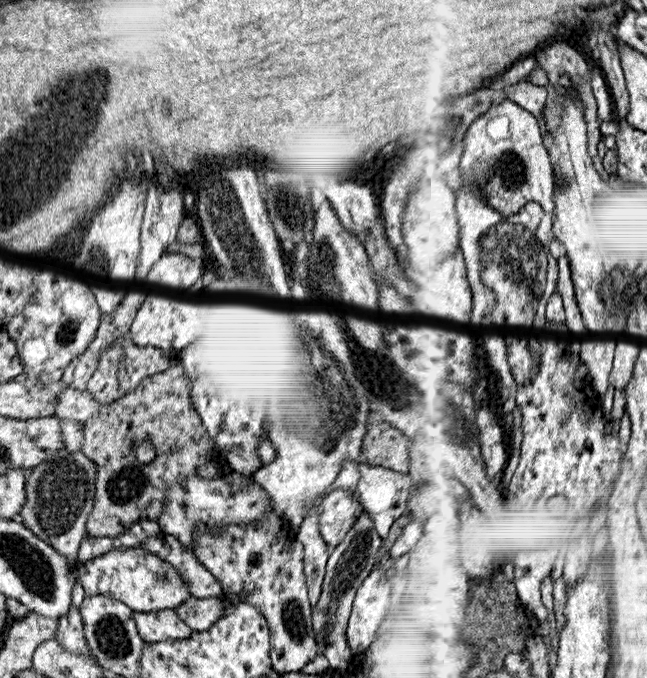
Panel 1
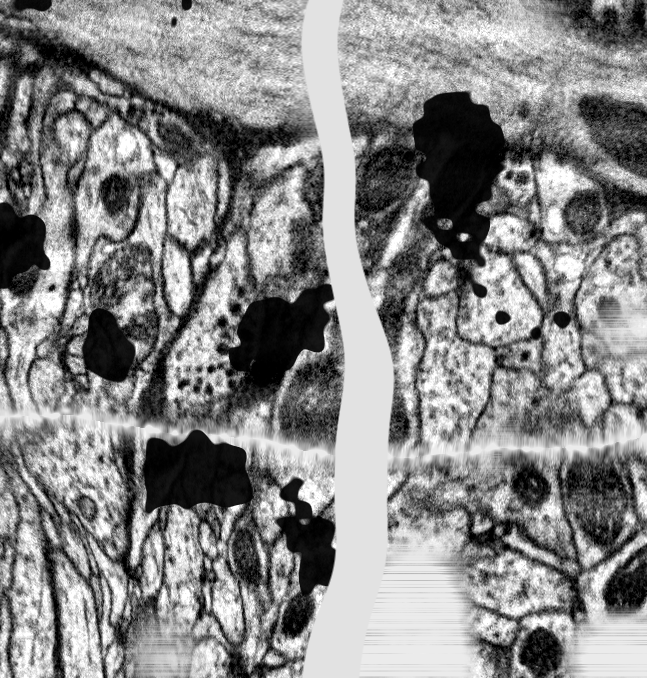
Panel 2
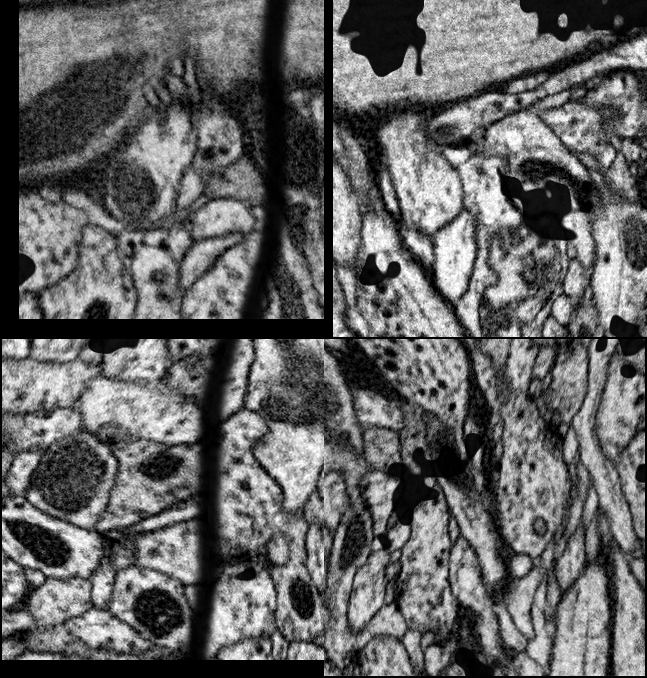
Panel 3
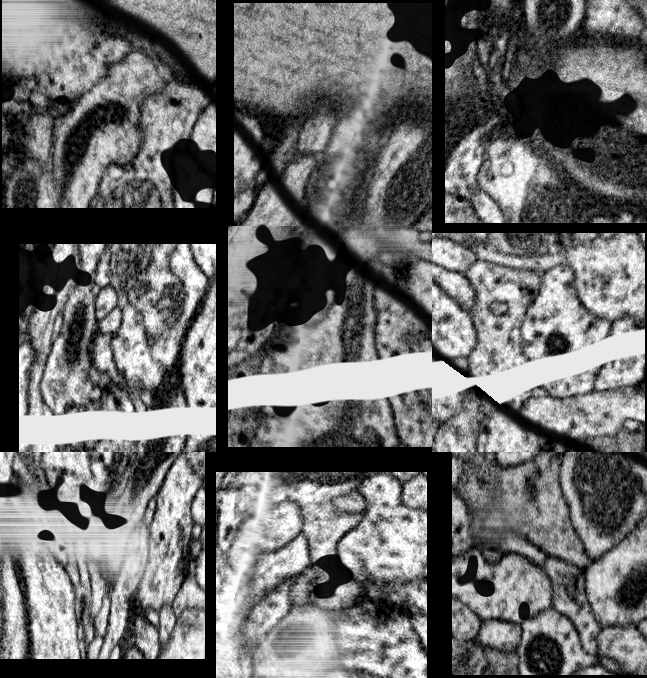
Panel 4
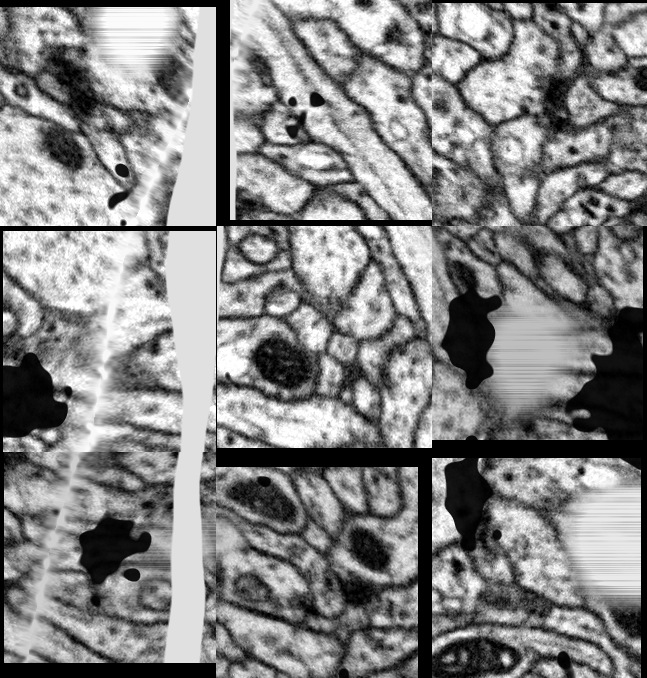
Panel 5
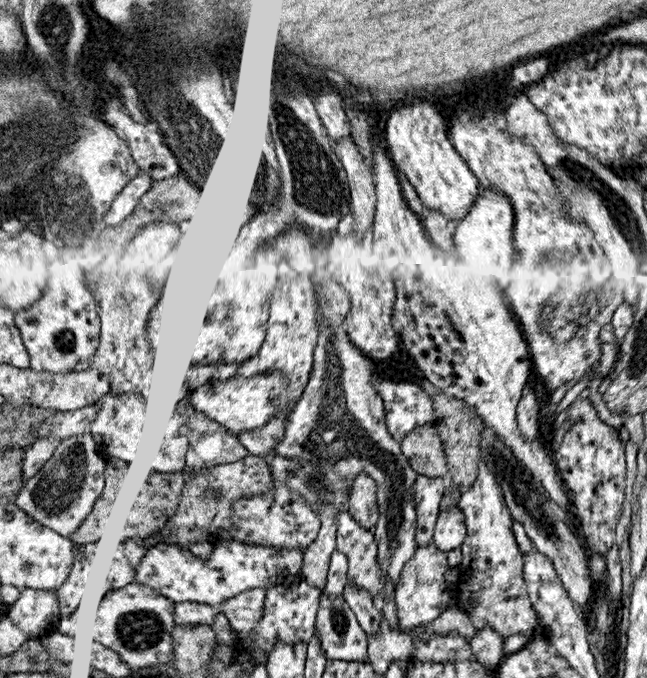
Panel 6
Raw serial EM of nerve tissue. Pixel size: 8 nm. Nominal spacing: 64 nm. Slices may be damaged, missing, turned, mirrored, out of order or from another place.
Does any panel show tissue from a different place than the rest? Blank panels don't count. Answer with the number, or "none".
5

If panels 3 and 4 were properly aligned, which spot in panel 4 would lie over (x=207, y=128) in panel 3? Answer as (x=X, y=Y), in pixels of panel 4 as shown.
(x=475, y=166)

